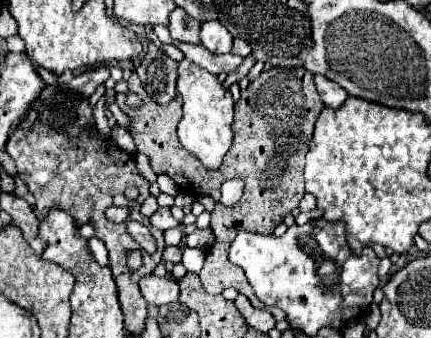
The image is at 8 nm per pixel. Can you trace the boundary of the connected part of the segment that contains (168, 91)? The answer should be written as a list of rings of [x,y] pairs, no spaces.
[[[149,43],[149,49],[143,61],[137,65],[137,75],[147,91],[147,95],[159,103],[167,105],[175,99],[175,81],[177,81],[177,61],[167,57],[155,43]]]

